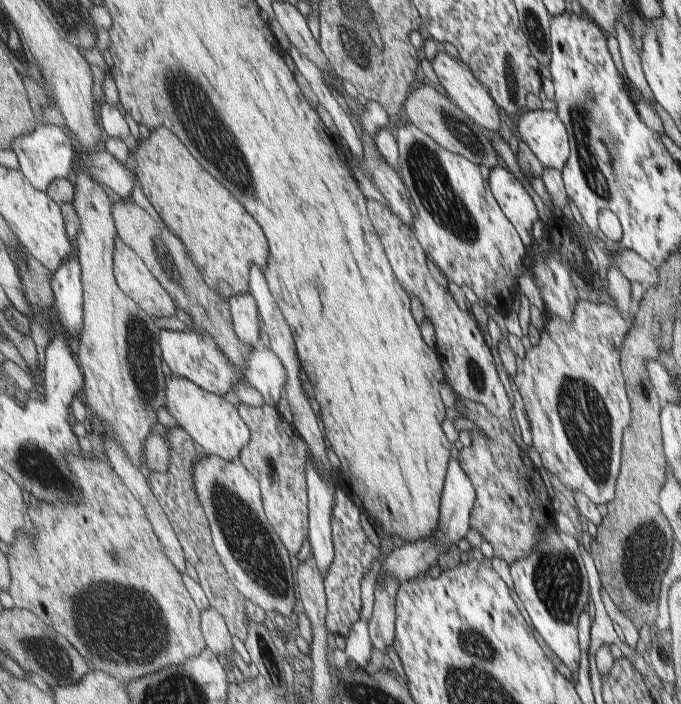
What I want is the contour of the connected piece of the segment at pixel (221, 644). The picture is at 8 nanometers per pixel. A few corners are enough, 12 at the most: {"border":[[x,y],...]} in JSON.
{"border":[[215,608],[202,610],[208,649],[230,658],[233,638],[225,616]]}

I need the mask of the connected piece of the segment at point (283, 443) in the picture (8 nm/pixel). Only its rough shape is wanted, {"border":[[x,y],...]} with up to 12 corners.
{"border":[[241,403],[239,460],[291,556],[310,532],[314,453],[279,407]]}

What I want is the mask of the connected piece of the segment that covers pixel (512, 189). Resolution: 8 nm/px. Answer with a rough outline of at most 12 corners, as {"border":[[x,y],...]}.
{"border":[[505,168],[488,180],[521,242],[533,243],[533,200]]}

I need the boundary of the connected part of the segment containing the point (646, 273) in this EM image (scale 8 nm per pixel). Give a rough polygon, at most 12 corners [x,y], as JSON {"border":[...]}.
{"border":[[635,252],[611,255],[629,282],[644,288],[658,282],[658,270]]}

